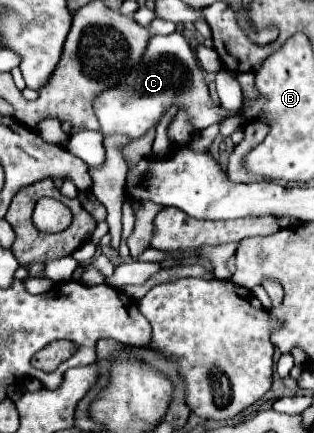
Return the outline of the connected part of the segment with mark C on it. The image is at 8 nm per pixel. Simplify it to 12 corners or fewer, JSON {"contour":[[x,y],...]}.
{"contour":[[181,33],[155,35],[123,85],[95,95],[105,135],[141,139],[169,107],[197,131],[259,99],[237,74],[243,105],[215,105]]}

